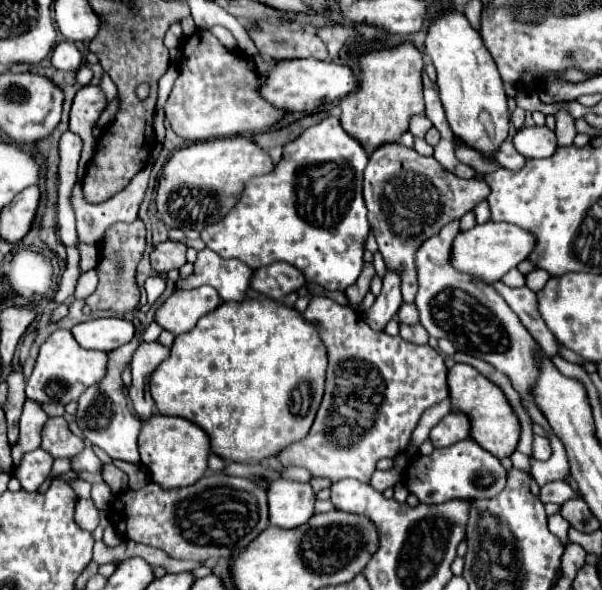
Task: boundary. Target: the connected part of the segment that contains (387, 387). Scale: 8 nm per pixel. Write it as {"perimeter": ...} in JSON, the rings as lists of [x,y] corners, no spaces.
{"perimeter":[[[312,297],[302,317],[318,327],[322,343],[328,349],[326,393],[306,439],[284,449],[278,455],[278,461],[284,467],[304,467],[312,471],[314,477],[330,477],[332,483],[346,477],[368,483],[372,473],[376,471],[376,461],[402,453],[410,443],[412,431],[416,429],[422,413],[430,405],[446,399],[446,395],[450,393],[446,383],[448,369],[442,355],[430,345],[414,345],[404,341],[402,337],[390,337],[386,333],[372,331],[358,311],[354,311],[352,307],[342,307],[328,297]]]}

